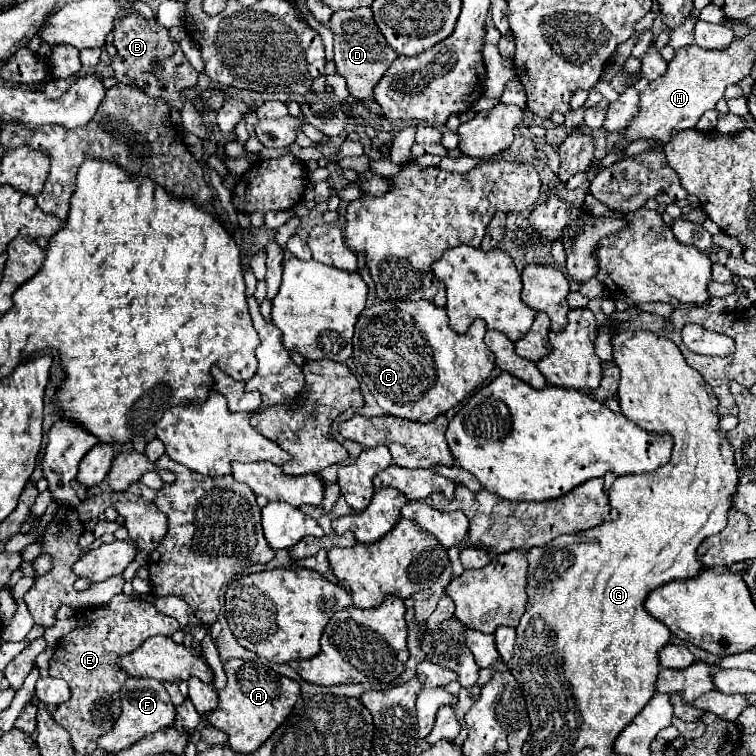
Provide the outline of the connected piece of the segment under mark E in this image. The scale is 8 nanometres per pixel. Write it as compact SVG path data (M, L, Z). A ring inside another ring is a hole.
M125 594L115 596L105 608L83 608L75 618L79 620L77 628L57 644L49 664L49 674L65 680L71 688L71 698L57 706L53 718L71 734L75 752L93 754L97 750L97 740L109 732L121 716L119 692L127 680L127 672L119 666L119 656L133 652L155 634L171 636L179 630L179 622L157 612L151 602Z

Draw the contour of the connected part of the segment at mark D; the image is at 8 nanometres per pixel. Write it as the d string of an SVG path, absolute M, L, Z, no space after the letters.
M371 8L337 12L337 14L333 14L329 28L335 32L335 66L337 66L337 72L347 80L349 94L361 102L375 100L373 88L385 76L387 68L393 64L397 54L387 44L385 36L379 32L379 28L371 16Z

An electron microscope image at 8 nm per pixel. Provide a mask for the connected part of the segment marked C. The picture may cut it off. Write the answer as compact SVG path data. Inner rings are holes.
M419 300L419 302L375 302L371 308L365 308L357 320L357 326L355 326L355 336L353 336L353 374L361 378L363 384L367 384L369 392L375 396L377 404L385 410L385 414L389 416L397 416L397 418L405 418L405 420L415 420L415 422L431 422L435 416L439 414L445 414L449 408L457 406L461 400L465 400L477 386L481 386L489 376L491 376L491 370L495 368L495 356L493 352L485 346L483 342L483 336L485 336L485 324L483 320L475 320L469 328L467 334L457 334L449 328L449 322L447 322L447 312L445 308L437 308L433 306L431 302L425 302L425 300Z

